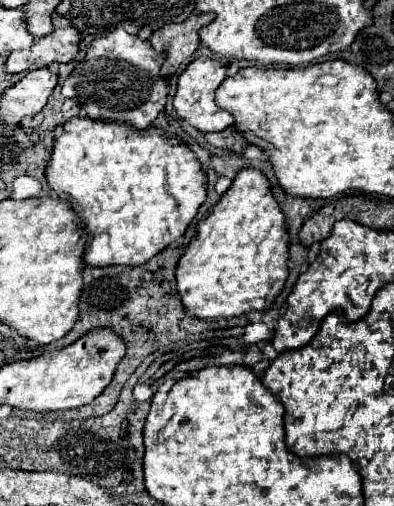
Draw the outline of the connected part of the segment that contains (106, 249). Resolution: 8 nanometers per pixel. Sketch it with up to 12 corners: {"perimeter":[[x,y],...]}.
{"perimeter":[[71,118],[47,182],[89,266],[181,238],[207,174],[161,128]]}

